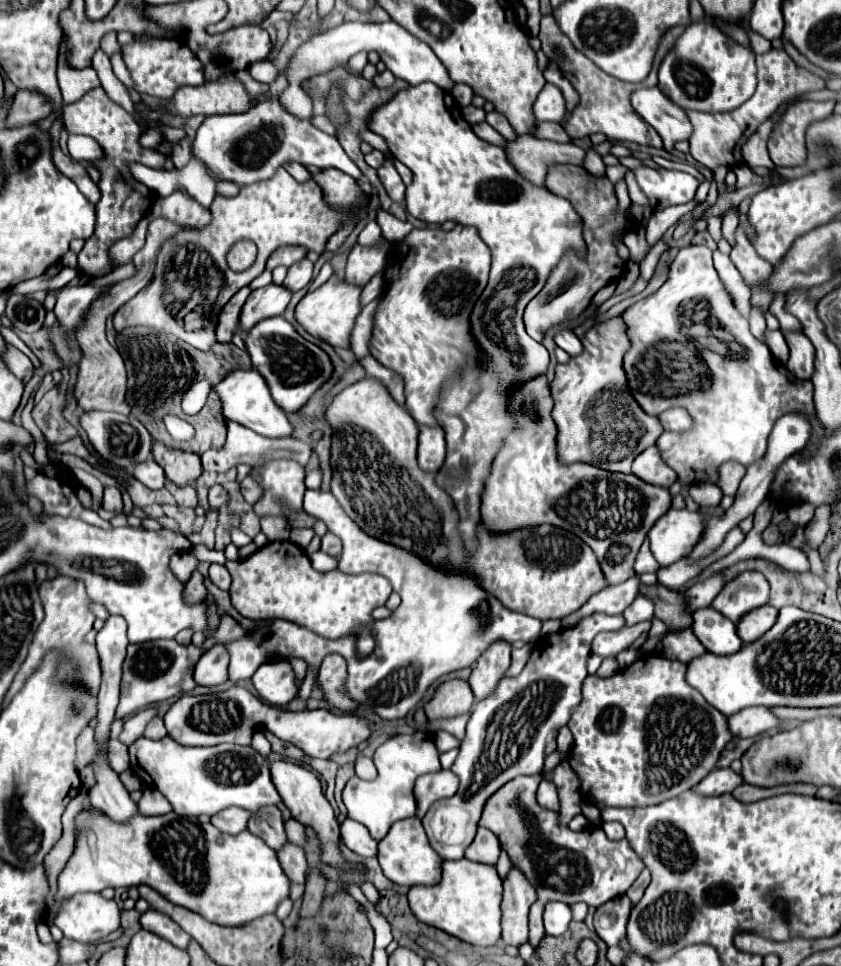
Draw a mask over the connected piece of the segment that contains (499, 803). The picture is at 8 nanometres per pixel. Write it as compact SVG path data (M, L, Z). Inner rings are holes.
M541 775L511 779L487 799L479 819L481 827L487 827L499 837L501 847L507 851L511 863L517 865L517 869L521 869L521 873L537 889L537 901L529 911L529 943L535 949L547 935L543 929L543 909L549 901L583 901L599 907L627 893L627 889L645 869L645 863L631 849L627 839L611 841L601 827L571 831L569 827L561 825L557 811L547 811L537 803L535 793L539 781Z

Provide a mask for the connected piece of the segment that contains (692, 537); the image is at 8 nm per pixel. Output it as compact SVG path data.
M721 507L701 509L701 513L691 513L687 509L669 509L649 531L651 553L655 555L661 567L673 565L679 559L685 559L703 531L705 513L723 513Z

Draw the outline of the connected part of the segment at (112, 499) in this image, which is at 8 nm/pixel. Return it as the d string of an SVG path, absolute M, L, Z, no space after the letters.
M105 487L105 491L103 491L103 509L107 509L107 511L121 511L123 509L119 487Z

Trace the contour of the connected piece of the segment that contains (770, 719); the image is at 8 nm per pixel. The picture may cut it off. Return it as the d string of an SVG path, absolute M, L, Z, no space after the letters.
M747 707L729 717L729 729L735 737L757 737L769 729L785 729L787 719L779 719L767 707Z

